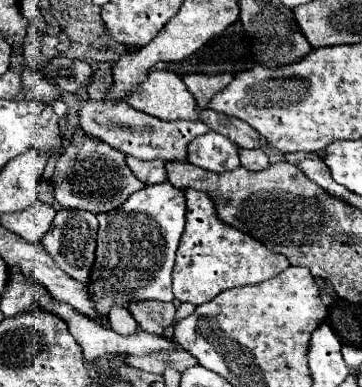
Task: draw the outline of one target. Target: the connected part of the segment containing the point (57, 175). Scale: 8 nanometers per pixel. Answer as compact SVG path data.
M82 129L72 135L70 145L56 161L52 175L54 199L60 209L82 209L94 215L118 209L132 193L144 189L144 183L126 165L126 155L118 149L88 137Z

